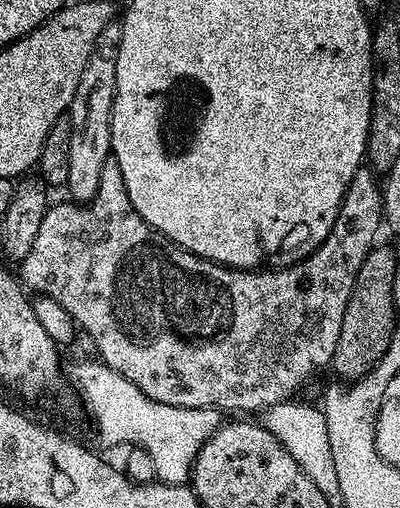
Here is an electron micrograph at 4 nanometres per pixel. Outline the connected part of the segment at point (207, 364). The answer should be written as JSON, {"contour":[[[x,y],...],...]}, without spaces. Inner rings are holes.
{"contour":[[[109,156],[106,164],[102,164],[102,180],[98,180],[98,192],[86,204],[77,204],[71,200],[63,200],[57,204],[49,205],[47,212],[44,213],[42,220],[42,228],[38,228],[38,236],[34,236],[34,248],[30,248],[30,252],[26,252],[26,256],[19,263],[20,270],[18,269],[19,277],[22,279],[23,285],[29,291],[35,292],[37,295],[45,298],[52,298],[58,304],[62,304],[62,308],[66,308],[66,312],[70,312],[70,316],[76,322],[77,327],[81,331],[84,330],[90,337],[96,341],[96,350],[98,353],[99,361],[103,362],[105,366],[109,366],[114,372],[118,372],[122,376],[126,376],[126,380],[130,380],[130,384],[134,384],[142,392],[146,392],[148,396],[155,402],[162,402],[164,404],[174,404],[182,408],[202,408],[203,410],[219,410],[227,412],[227,410],[245,410],[245,415],[252,416],[257,412],[263,412],[269,406],[277,406],[280,402],[286,402],[297,397],[296,389],[299,386],[304,386],[312,377],[315,376],[319,370],[328,370],[332,364],[332,357],[334,356],[334,348],[338,348],[338,336],[342,332],[342,316],[346,316],[346,304],[350,300],[350,292],[354,288],[354,280],[358,276],[358,268],[362,268],[362,260],[366,260],[366,256],[372,251],[372,247],[377,245],[378,238],[376,233],[379,232],[380,226],[382,230],[382,219],[384,216],[384,196],[382,193],[382,182],[378,177],[377,171],[373,170],[371,166],[365,164],[358,168],[358,172],[354,172],[354,180],[350,180],[350,188],[344,193],[342,200],[342,208],[338,212],[338,216],[334,220],[334,228],[330,228],[330,236],[326,236],[326,240],[321,244],[313,254],[306,256],[303,262],[296,262],[293,266],[282,266],[279,268],[257,268],[255,270],[233,270],[230,266],[219,266],[217,262],[206,260],[202,256],[192,254],[189,250],[183,250],[178,243],[172,242],[164,234],[158,233],[150,224],[146,224],[146,220],[142,220],[142,216],[138,216],[138,212],[134,208],[134,204],[130,204],[130,196],[126,192],[126,184],[122,180],[122,168],[118,168],[116,159]]]}

